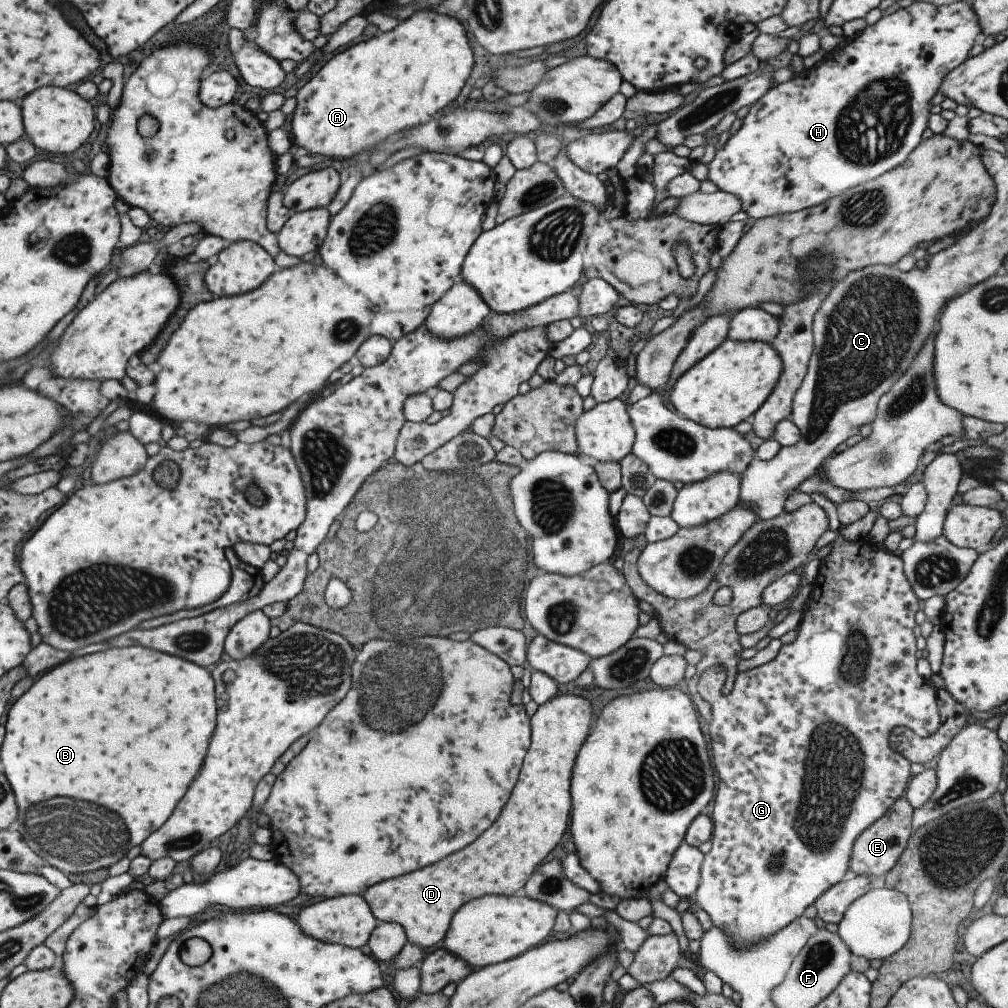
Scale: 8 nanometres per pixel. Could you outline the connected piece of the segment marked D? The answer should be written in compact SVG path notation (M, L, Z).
M577 695L555 696L538 705L530 720L530 743L523 757L517 782L511 790L505 806L501 808L493 824L477 836L463 850L445 856L425 868L401 874L373 884L365 889L362 897L377 921L393 922L403 928L406 942L419 948L433 948L445 936L449 923L456 910L470 900L485 895L503 894L511 896L520 893L533 869L561 840L570 815L570 778L574 758L579 747L587 736L591 721L591 705L589 700Z

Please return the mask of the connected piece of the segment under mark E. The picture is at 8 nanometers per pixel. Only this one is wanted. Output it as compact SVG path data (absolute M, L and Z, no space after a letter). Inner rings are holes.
M899 797L881 818L875 820L857 836L851 847L848 869L853 874L865 874L865 876L881 876L889 872L912 833L911 816L911 805L905 798Z

